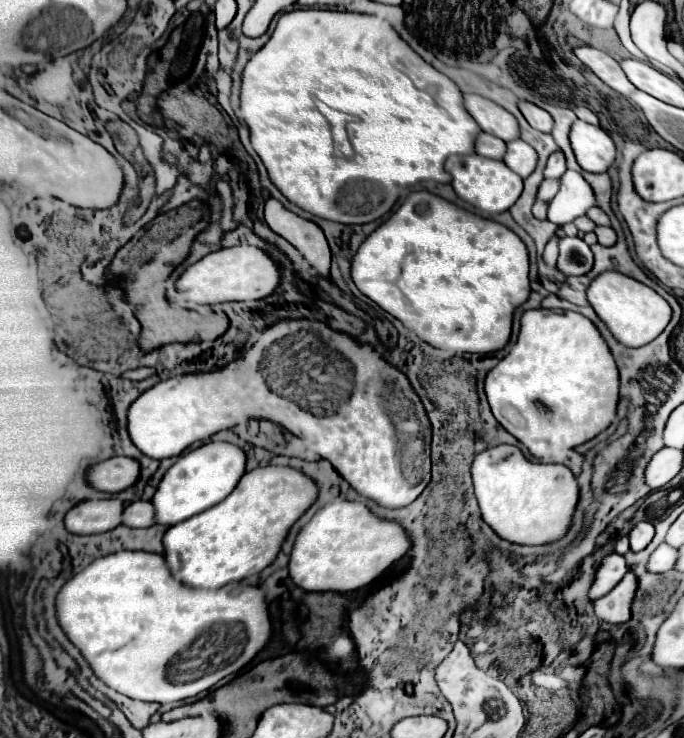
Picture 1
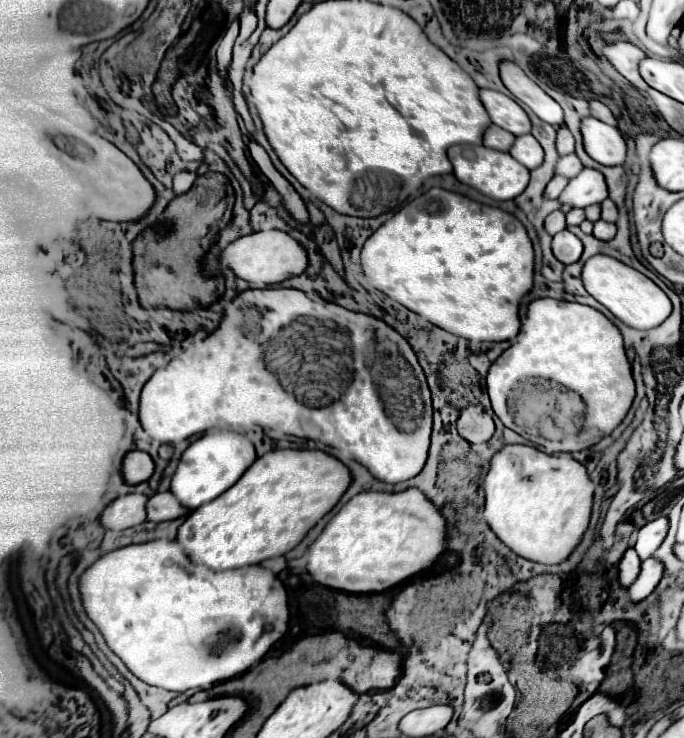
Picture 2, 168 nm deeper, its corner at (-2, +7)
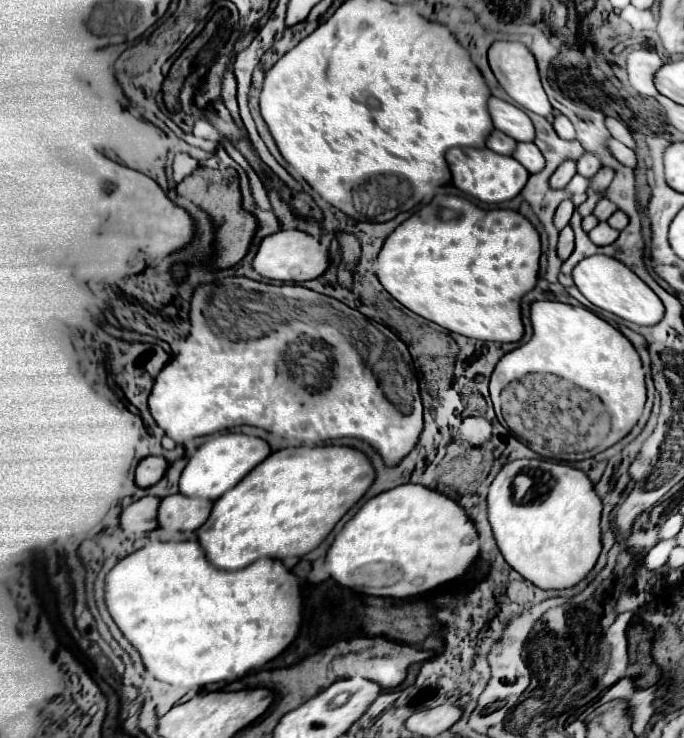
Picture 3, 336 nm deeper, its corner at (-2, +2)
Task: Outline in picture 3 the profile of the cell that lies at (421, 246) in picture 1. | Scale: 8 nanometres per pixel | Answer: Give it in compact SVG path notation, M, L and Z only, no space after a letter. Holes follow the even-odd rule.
M437 195L385 239L377 257L377 277L401 305L453 333L481 341L515 343L523 337L521 297L537 283L539 257L539 233L521 213L513 209L485 211L465 197Z

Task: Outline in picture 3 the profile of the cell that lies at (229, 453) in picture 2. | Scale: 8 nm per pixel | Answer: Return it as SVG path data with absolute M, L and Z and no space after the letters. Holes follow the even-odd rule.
M219 433L211 437L207 443L203 443L187 461L179 479L179 493L187 497L203 497L215 501L225 491L233 489L263 459L267 459L269 453L269 443L261 437L251 437L243 433Z

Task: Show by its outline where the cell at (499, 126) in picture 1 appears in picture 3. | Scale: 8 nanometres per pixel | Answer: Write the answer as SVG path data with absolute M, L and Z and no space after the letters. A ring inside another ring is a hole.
M491 97L489 113L491 113L495 129L503 131L505 135L513 137L515 141L533 141L535 139L533 123L527 117L527 113L521 111L519 107L515 107L507 101L501 101L497 97Z

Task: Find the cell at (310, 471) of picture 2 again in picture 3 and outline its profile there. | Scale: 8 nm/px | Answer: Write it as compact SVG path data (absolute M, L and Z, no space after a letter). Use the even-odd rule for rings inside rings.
M323 445L323 447L287 447L271 453L259 463L237 487L219 497L209 519L197 529L201 547L207 559L219 569L243 569L261 557L301 557L319 547L333 531L337 521L367 493L375 479L375 469L369 457L353 447Z

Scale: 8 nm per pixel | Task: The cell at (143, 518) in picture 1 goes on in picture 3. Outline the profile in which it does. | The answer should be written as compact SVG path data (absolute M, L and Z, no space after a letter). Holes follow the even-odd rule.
M181 493L161 499L159 527L171 531L197 531L209 517L213 501L185 497Z

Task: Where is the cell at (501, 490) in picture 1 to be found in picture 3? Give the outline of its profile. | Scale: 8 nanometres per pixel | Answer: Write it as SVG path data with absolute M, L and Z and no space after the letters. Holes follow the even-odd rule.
M519 459L519 461L507 463L501 469L501 473L495 477L495 481L489 487L487 503L489 503L489 523L493 527L495 541L505 561L523 579L537 583L537 587L543 587L543 589L569 589L569 587L575 587L579 581L583 581L589 575L589 571L595 567L603 547L601 545L603 505L593 489L593 483L589 485L589 477L583 471L563 463L545 461L545 459ZM525 471L533 479L533 487L529 495L517 501L513 495L513 479Z

